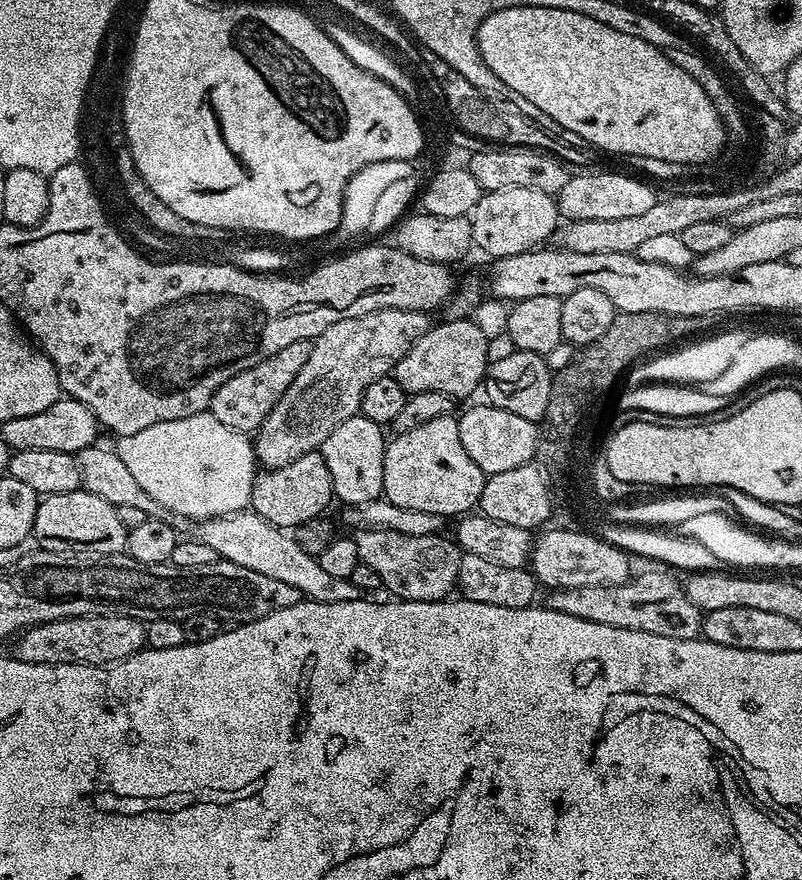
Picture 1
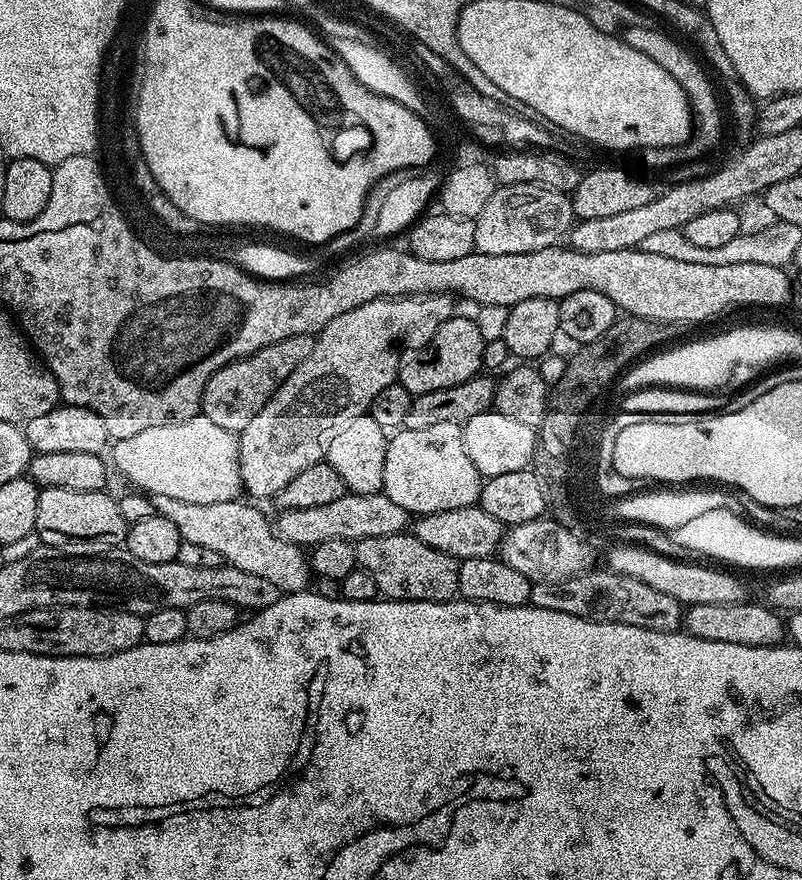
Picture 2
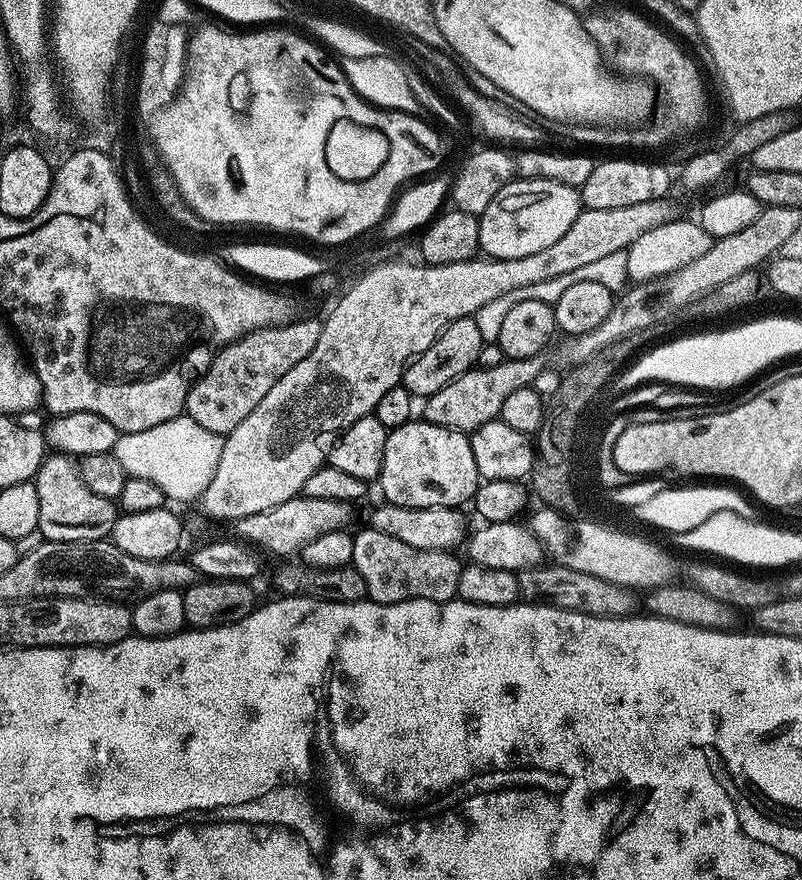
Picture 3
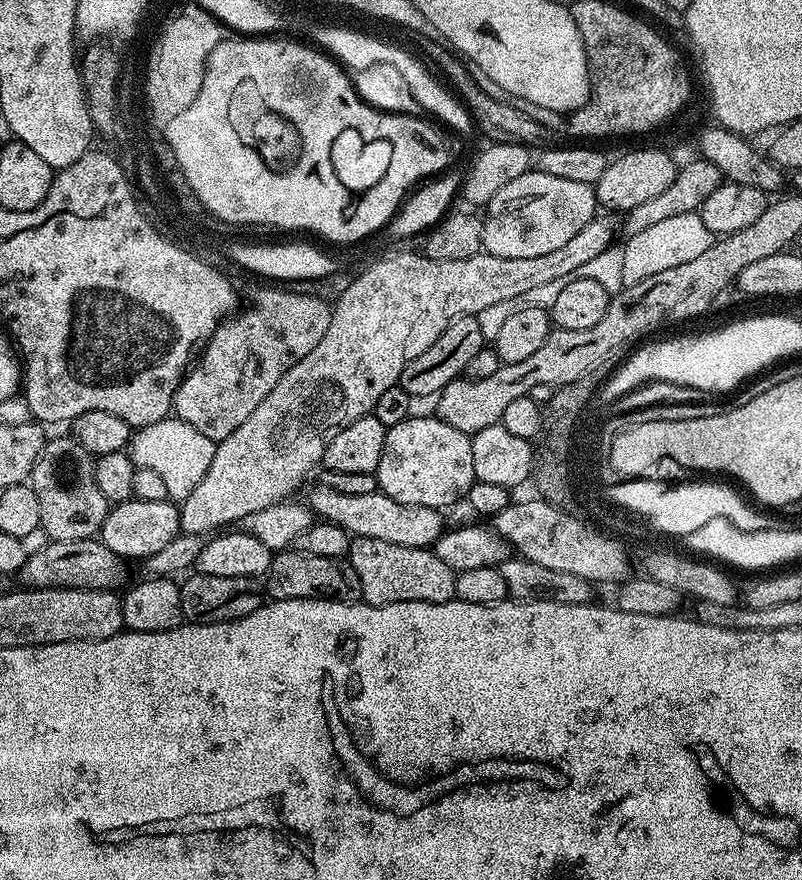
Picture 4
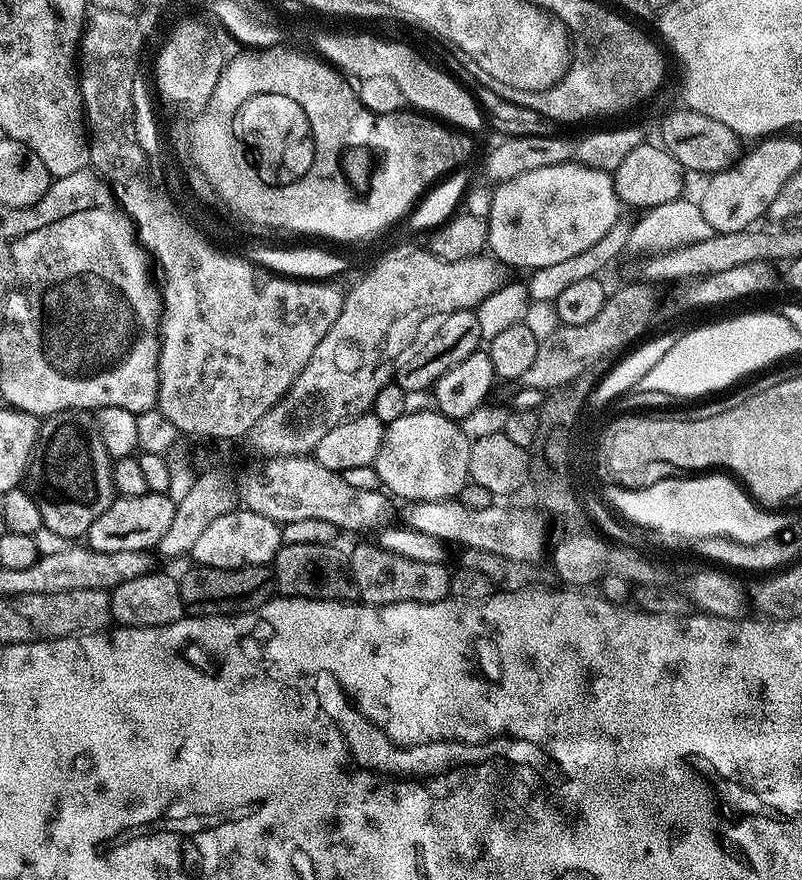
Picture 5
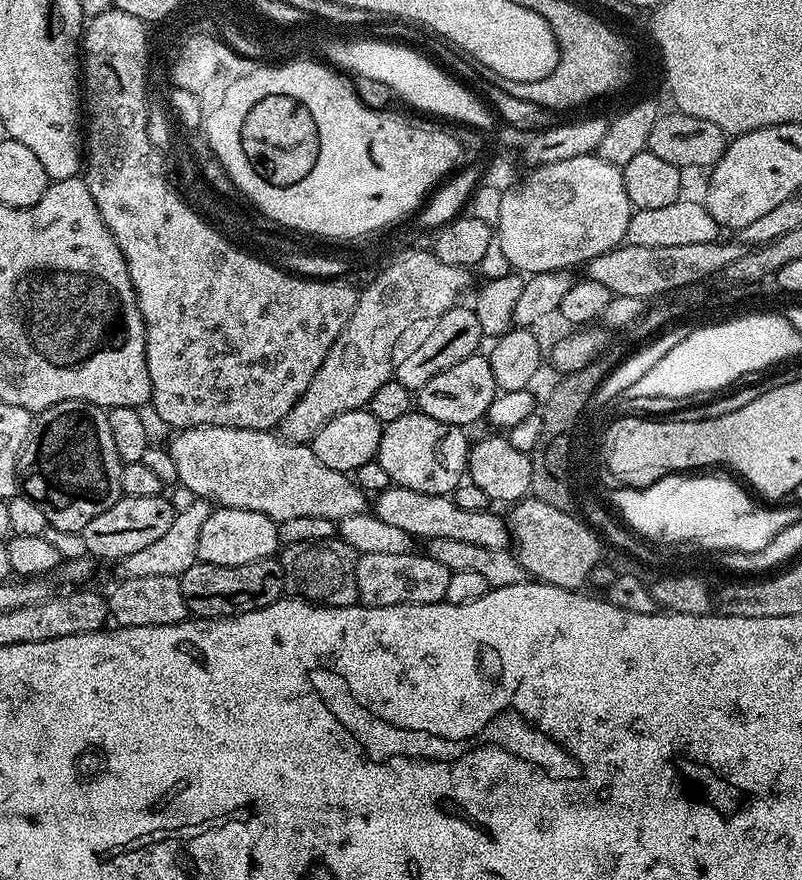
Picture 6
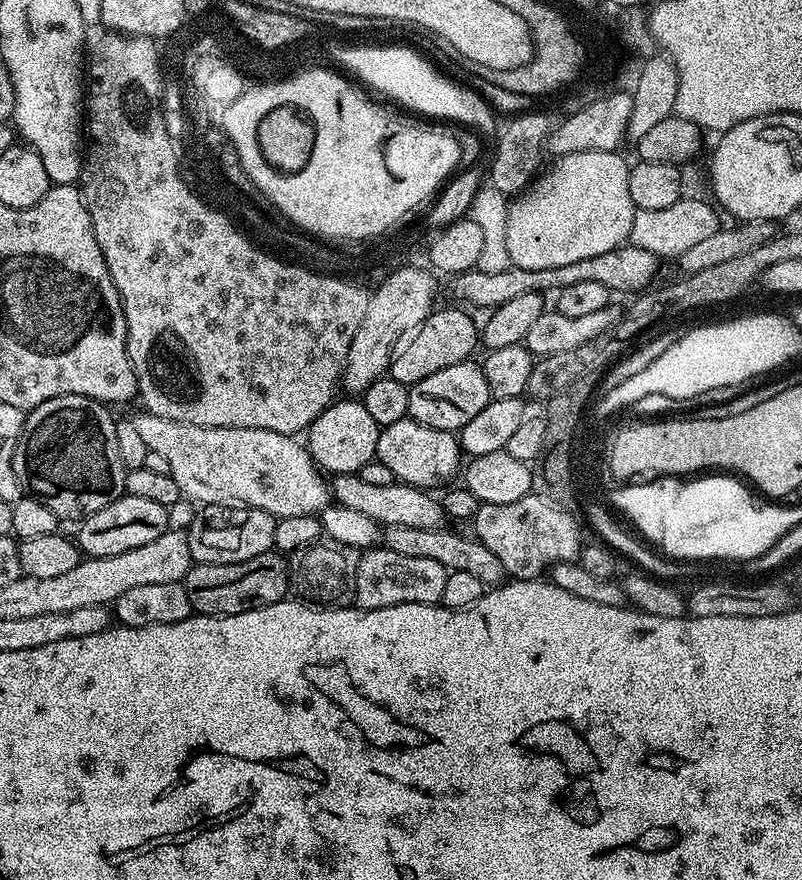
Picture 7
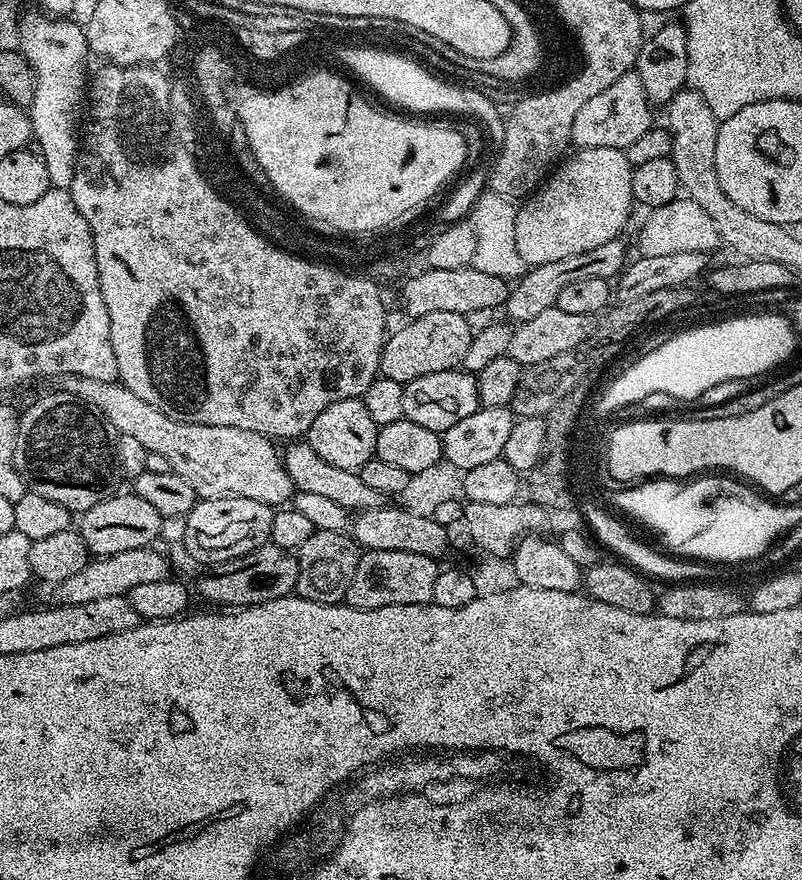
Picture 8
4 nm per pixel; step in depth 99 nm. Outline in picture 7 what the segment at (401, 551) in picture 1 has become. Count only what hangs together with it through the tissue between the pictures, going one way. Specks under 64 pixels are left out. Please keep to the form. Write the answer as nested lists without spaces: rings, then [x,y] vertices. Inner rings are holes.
[[[377,546],[360,552],[358,574],[354,578],[355,603],[365,608],[385,608],[399,604],[440,604],[442,590],[446,590],[448,569],[431,558],[409,558],[394,554],[386,546]]]

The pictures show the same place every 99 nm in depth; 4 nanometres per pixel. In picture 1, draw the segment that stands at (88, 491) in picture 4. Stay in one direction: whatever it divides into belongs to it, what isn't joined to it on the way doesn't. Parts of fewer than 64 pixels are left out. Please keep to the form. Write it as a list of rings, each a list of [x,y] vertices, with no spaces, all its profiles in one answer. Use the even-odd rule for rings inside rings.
[[[83,490],[45,496],[36,505],[32,536],[46,552],[77,552],[78,554],[123,553],[128,546],[128,528],[118,519],[118,510],[106,498]]]

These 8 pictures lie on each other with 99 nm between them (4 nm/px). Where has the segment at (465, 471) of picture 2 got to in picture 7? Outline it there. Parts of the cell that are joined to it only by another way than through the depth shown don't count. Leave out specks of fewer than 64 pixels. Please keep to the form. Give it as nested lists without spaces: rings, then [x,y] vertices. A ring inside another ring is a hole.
[[[411,418],[381,428],[376,447],[376,459],[395,474],[399,483],[412,484],[425,490],[436,490],[439,484],[447,485],[447,480],[455,474],[456,467],[457,472],[461,467],[460,456],[462,457],[460,441],[453,433],[426,426]]]

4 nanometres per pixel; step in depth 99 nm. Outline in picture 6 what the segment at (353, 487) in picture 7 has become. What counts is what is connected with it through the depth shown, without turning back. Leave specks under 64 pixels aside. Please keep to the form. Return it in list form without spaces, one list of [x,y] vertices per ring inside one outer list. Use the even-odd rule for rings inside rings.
[[[395,486],[377,492],[374,496],[374,514],[382,518],[382,522],[398,530],[406,530],[406,534],[414,538],[420,539],[421,536],[424,542],[434,538],[454,538],[454,542],[471,542],[474,546],[486,546],[490,550],[508,548],[510,537],[505,517],[495,516],[494,512],[462,510],[462,506],[452,501],[451,495],[422,494],[418,490]]]

